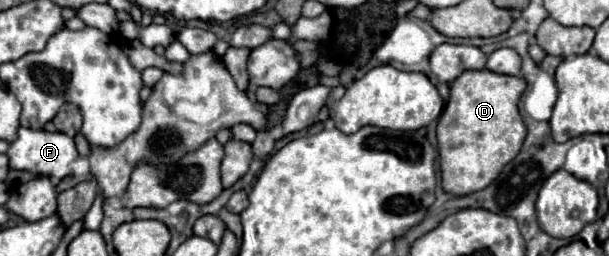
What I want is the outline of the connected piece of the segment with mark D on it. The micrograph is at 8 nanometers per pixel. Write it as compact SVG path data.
M467 70L449 88L451 96L437 124L441 184L447 194L465 196L487 188L521 150L527 132L517 102L525 80L491 70Z

